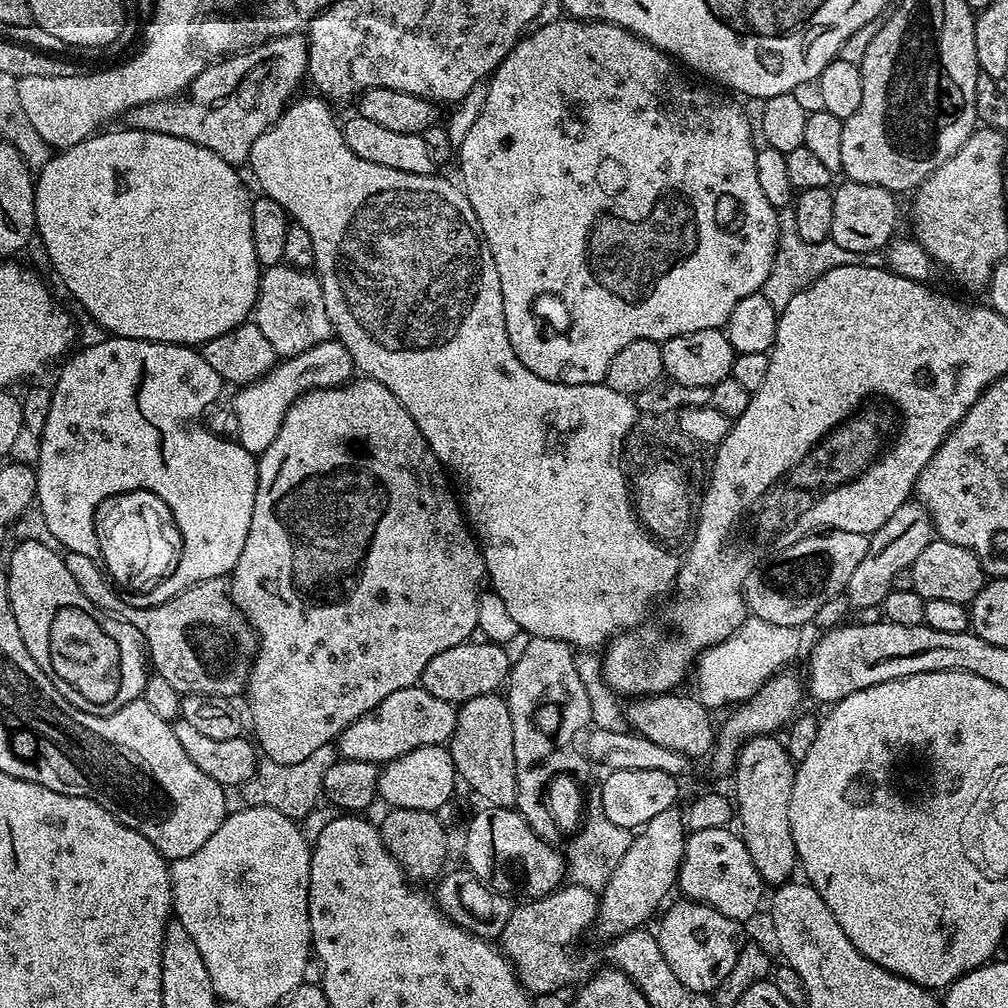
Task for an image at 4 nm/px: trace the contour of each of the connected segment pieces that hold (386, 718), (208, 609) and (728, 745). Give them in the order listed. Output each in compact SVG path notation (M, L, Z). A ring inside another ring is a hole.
M422 687L394 690L390 698L382 698L382 702L378 702L372 712L350 722L350 726L340 732L339 755L345 760L361 760L383 766L388 761L422 746L447 745L454 734L457 711L457 705L442 702L442 698L434 698L434 694Z
M65 551L63 553L66 562L66 570L70 570L70 578L78 582L78 590L94 602L94 606L101 608L119 620L130 622L142 634L146 645L146 651L155 675L166 678L174 690L189 696L226 696L236 698L236 695L243 693L248 687L248 676L252 673L252 662L256 658L258 641L256 631L252 628L251 622L243 616L232 601L230 584L224 578L210 578L199 580L188 588L183 588L177 596L170 598L161 604L148 604L145 606L140 602L129 602L124 599L121 593L102 574L98 566L86 554Z
M781 670L763 684L762 687L743 704L735 705L727 713L724 725L719 725L716 743L710 753L712 768L716 772L731 773L738 763L742 745L754 736L770 736L779 733L785 726L792 723L794 717L801 711L800 703L806 700L806 688L792 670ZM732 712L732 713L731 713Z

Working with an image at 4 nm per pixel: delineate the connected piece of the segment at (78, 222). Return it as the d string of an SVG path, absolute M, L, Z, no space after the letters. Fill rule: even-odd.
M104 130L99 134L93 134L87 140L78 142L74 146L57 151L50 162L46 162L46 166L35 177L36 197L34 198L34 206L36 207L36 236L38 240L44 243L44 252L48 255L48 260L52 263L54 271L60 275L60 280L64 283L64 288L88 311L88 316L96 324L101 324L105 328L105 333L113 336L121 336L122 338L134 338L135 340L149 340L150 342L158 342L159 344L183 344L185 346L202 346L206 342L210 342L210 338L218 338L218 334L226 334L226 330L234 330L240 324L245 323L253 315L256 307L256 299L258 298L258 290L260 289L261 266L258 262L258 254L254 254L254 234L250 230L250 210L252 209L253 197L248 196L248 192L244 189L244 184L240 181L240 176L233 165L228 164L222 158L218 158L218 154L214 154L210 150L206 150L202 146L198 146L189 140L182 138L174 138L166 134L158 134L157 132L137 132L135 130L123 130L124 132L108 132L112 130Z

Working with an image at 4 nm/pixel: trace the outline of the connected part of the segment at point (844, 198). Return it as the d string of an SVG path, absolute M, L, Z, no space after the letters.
M843 181L840 189L832 192L834 222L830 222L830 240L839 250L880 252L888 248L896 232L897 197L882 186L866 186L866 182Z

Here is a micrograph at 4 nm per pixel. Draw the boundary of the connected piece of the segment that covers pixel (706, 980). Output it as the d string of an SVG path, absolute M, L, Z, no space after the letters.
M680 898L677 904L671 904L667 905L668 913L666 908L659 917L658 939L666 966L670 966L674 975L690 986L690 990L711 994L716 991L722 978L734 970L734 962L738 962L738 954L745 946L741 921L726 918L710 905L699 904L696 900Z

